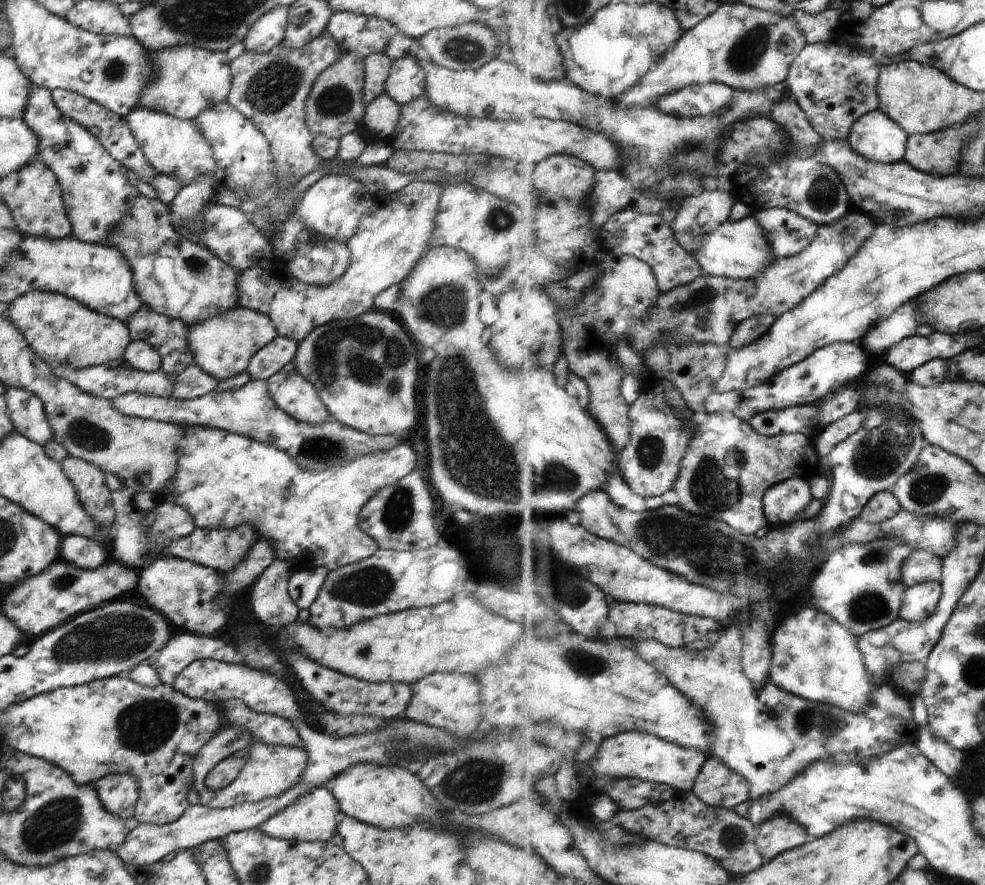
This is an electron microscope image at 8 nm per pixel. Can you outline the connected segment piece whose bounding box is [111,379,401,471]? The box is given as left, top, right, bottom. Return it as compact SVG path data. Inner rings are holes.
M251 379L248 384L232 392L214 390L205 396L180 401L173 397L158 397L143 393L125 393L111 400L112 407L120 415L174 423L182 427L207 427L237 433L256 441L274 444L283 449L302 469L320 471L345 465L362 455L386 451L401 443L393 435L369 436L364 432L343 426L336 420L319 425L302 423L283 412L270 397L266 381Z

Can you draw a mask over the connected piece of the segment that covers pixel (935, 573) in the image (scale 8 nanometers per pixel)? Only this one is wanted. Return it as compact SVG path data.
M918 549L903 563L901 574L904 585L914 587L931 581L942 582L944 564L941 557Z

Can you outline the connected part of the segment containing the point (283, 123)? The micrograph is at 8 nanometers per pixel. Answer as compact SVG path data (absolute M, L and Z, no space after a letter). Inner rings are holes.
M328 33L322 34L315 40L298 49L286 47L284 44L278 46L268 53L254 53L244 50L238 58L229 63L232 74L232 85L227 104L230 104L244 118L250 120L265 137L268 142L271 158L277 171L276 187L283 183L286 187L292 187L299 179L305 178L308 174L320 169L327 161L313 150L313 136L305 124L306 100L311 94L313 85L316 83L326 68L329 68L339 57L346 53L332 37L325 37Z

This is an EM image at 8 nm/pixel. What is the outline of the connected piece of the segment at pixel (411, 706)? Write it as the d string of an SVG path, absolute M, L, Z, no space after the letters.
M433 673L411 686L412 695L403 718L445 731L454 739L468 739L482 724L481 687L478 676Z

